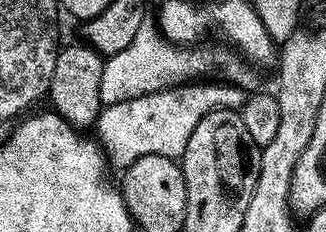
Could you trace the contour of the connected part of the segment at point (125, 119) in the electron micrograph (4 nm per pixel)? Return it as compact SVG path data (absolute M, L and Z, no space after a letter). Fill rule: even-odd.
M190 80L133 99L104 105L97 115L95 131L108 161L124 168L141 155L155 154L180 159L191 132L203 115L214 109L239 110L246 102L247 94L240 85L223 80L212 81L201 83L201 80Z

